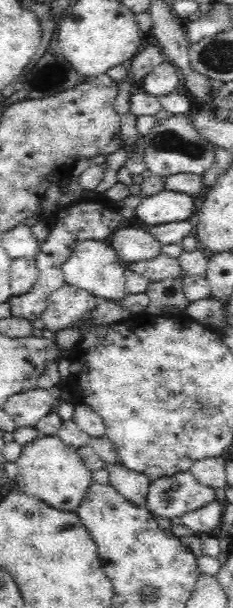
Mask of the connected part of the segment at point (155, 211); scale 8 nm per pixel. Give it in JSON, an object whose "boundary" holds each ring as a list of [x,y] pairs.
{"boundary":[[[163,190],[142,198],[136,217],[149,226],[193,219],[193,199],[189,194]]]}

